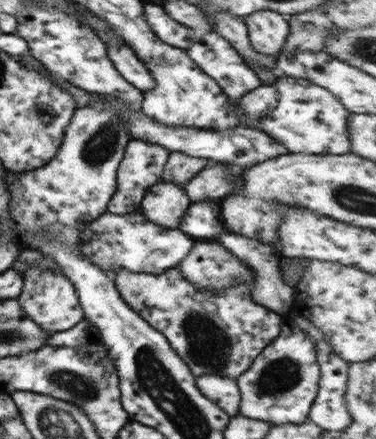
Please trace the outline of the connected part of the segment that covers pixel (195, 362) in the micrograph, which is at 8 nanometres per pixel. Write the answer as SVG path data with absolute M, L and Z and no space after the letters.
M176 267L160 274L120 269L111 278L120 297L168 339L169 345L196 378L220 375L237 379L250 368L267 344L281 333L283 315L255 303L251 286L245 282L237 282L237 286L221 292L205 292L185 281Z

